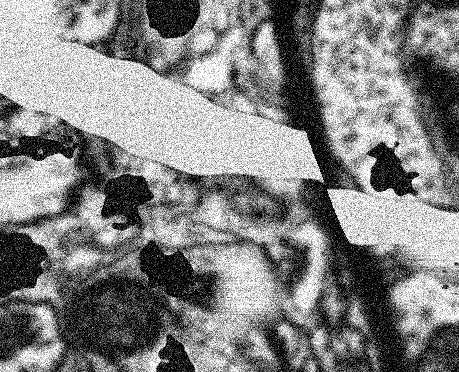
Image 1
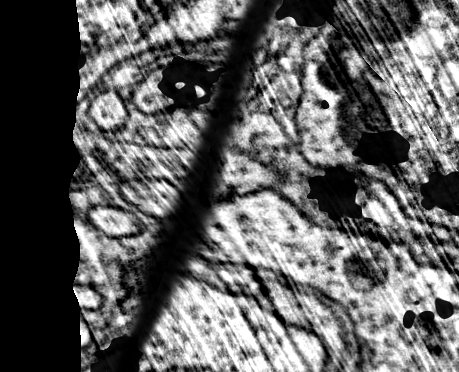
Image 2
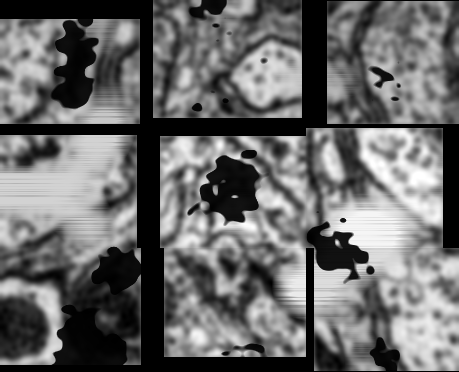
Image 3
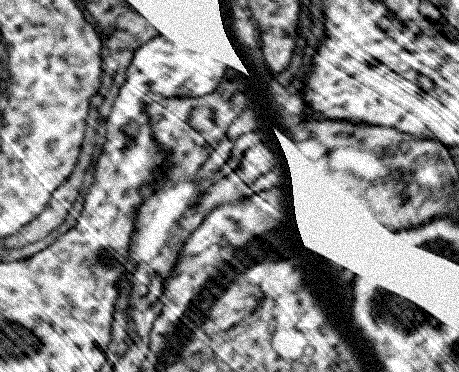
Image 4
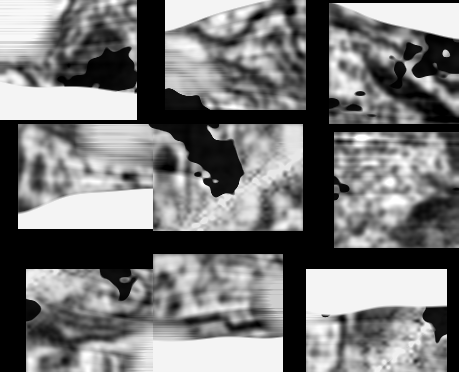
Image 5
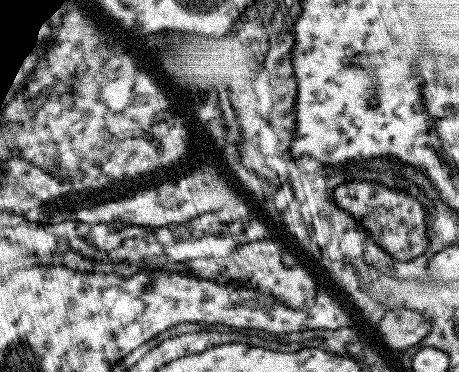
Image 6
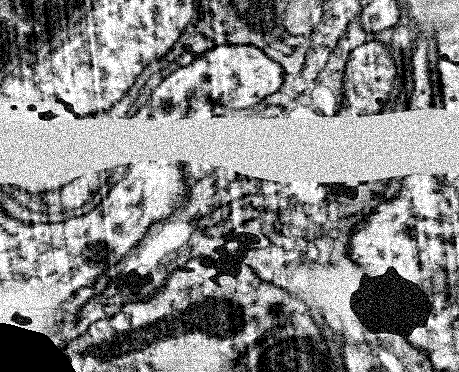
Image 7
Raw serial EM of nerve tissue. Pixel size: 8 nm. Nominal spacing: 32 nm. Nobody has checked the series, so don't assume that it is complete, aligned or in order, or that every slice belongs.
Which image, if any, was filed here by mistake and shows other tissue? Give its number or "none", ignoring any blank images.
none

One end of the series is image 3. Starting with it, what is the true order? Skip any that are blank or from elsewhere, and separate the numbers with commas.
3, 6, 4, 7, 5, 1, 2

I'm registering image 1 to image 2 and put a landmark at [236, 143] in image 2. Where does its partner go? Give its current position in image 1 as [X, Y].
[233, 180]

